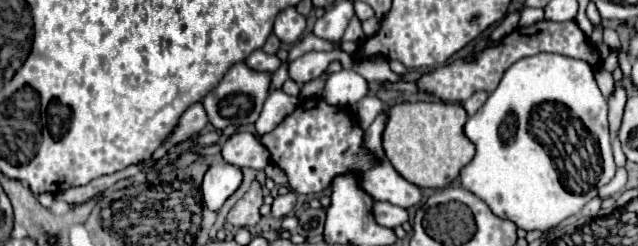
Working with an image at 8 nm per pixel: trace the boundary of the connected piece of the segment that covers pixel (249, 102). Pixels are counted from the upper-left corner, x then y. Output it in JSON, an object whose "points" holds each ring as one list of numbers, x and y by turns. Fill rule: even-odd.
{"points":[[244,62,234,64,226,76,222,78,222,82,208,92,208,96,202,100,206,114,212,122,214,128,224,130,226,126,246,126,246,124,254,124,262,112,264,100,268,98,270,92,270,82,272,82,272,74,270,72,256,72,250,70]]}

